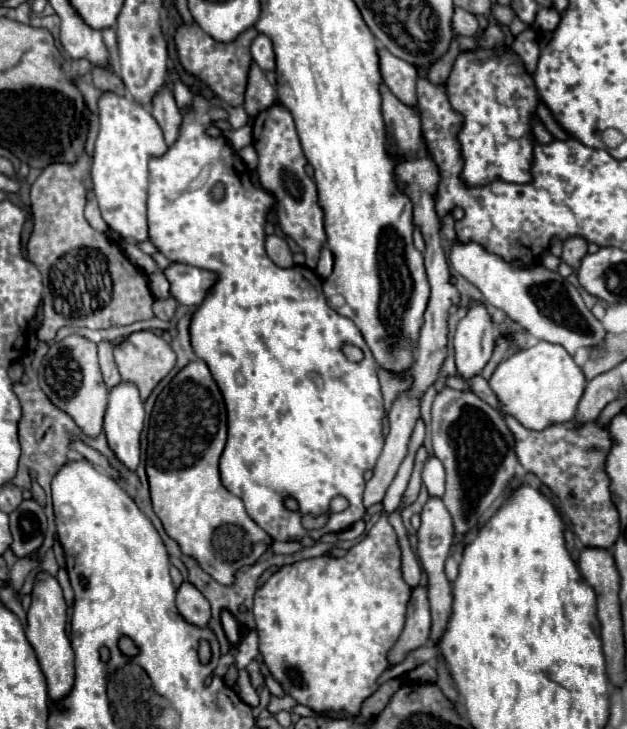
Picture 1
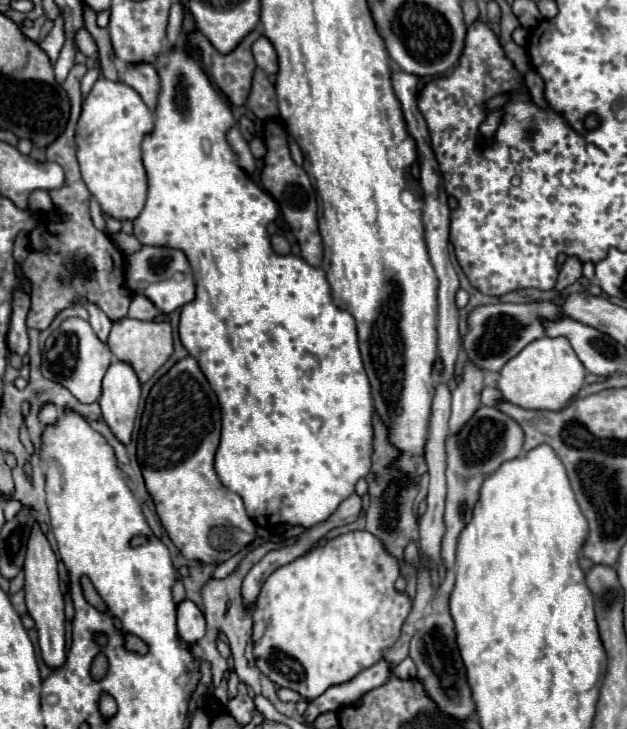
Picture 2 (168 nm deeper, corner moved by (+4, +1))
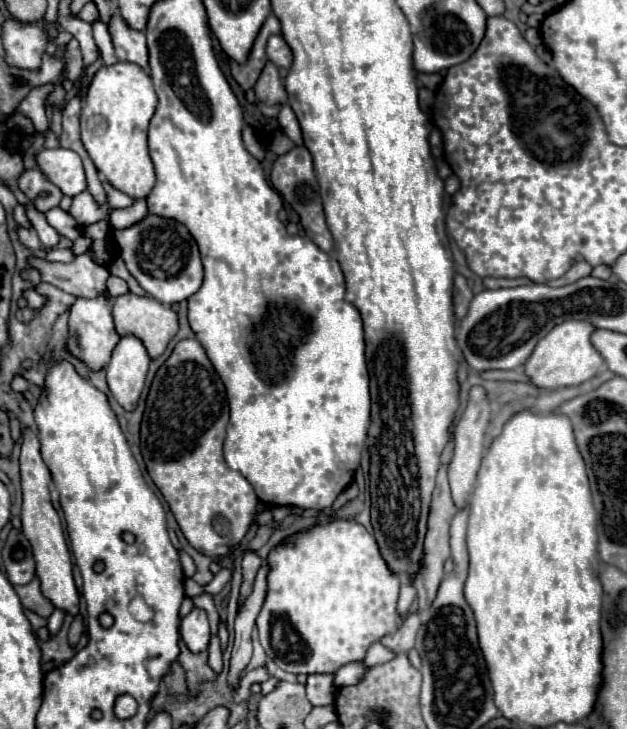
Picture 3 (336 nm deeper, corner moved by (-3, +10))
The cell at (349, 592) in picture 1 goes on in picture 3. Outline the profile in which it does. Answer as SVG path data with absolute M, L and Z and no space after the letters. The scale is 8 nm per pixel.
M332 520L328 524L296 532L270 550L266 564L268 590L264 606L256 620L256 628L260 634L260 644L264 646L268 658L272 658L286 672L336 672L348 662L362 660L372 642L378 642L382 636L396 632L402 624L402 618L396 612L400 580L388 570L378 552L374 536L362 524Z

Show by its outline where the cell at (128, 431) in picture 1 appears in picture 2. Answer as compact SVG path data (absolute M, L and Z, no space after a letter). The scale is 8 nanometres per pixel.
M113 361L103 377L103 393L99 397L99 405L105 423L123 445L129 445L131 441L139 397L141 385L135 371L123 361Z

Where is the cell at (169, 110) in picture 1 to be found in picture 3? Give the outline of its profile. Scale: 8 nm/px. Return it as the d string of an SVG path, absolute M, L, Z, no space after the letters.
M118 12L110 18L108 32L112 36L112 44L114 44L114 52L118 60L134 62L142 68L148 68L148 48L146 48L144 32L132 30L124 22L124 18L120 18Z

